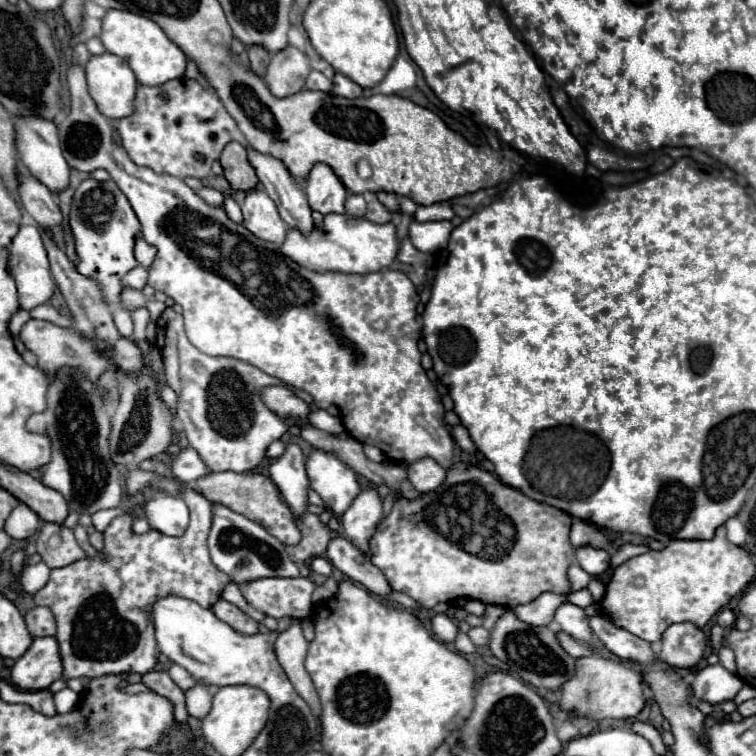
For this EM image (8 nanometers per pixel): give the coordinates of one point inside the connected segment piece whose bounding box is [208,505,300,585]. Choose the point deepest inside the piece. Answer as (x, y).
(245, 551)

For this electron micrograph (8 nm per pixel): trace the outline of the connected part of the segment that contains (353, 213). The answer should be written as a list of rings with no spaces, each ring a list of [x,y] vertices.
[[[348,195],[346,197],[346,215],[350,217],[364,217],[366,213],[366,201],[362,195]]]

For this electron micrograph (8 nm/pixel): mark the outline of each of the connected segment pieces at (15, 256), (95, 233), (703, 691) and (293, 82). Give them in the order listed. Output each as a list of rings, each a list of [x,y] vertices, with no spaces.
[[[20,227],[18,235],[12,239],[12,243],[8,247],[8,273],[16,281],[16,289],[18,289],[18,295],[20,295],[20,307],[22,309],[30,311],[30,309],[46,303],[52,297],[56,283],[50,277],[46,249],[42,245],[38,227]]]
[[[88,177],[74,193],[68,225],[76,243],[78,273],[94,279],[100,285],[102,297],[108,305],[120,305],[122,277],[138,265],[138,261],[134,259],[134,239],[140,231],[140,223],[136,221],[128,199],[124,197],[124,193],[120,193],[114,181],[100,183]]]
[[[720,663],[708,665],[698,671],[696,679],[692,681],[692,701],[708,701],[710,705],[720,705],[724,701],[732,701],[736,693],[742,689],[744,681],[726,671]]]
[[[286,47],[276,53],[266,71],[266,85],[274,97],[288,97],[304,89],[304,81],[310,73],[310,61],[296,47]]]

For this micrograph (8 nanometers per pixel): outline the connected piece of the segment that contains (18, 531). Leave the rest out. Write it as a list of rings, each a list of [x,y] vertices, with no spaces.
[[[20,503],[6,519],[4,531],[12,539],[28,539],[38,531],[38,525],[40,525],[40,517],[32,509],[28,509],[28,505]]]

